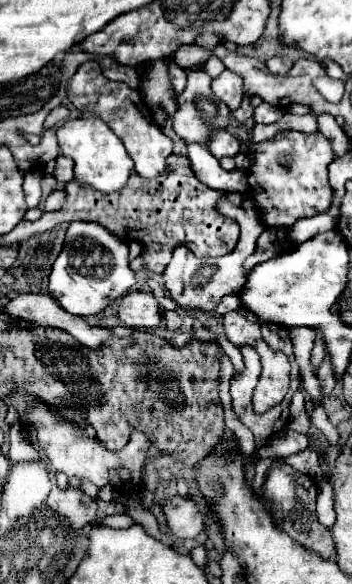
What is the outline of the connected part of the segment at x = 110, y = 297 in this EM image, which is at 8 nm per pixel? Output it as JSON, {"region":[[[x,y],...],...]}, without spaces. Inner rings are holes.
{"region":[[[71,223],[65,233],[63,251],[55,259],[49,275],[49,291],[71,315],[97,315],[135,285],[135,275],[129,267],[127,255],[127,245],[117,241],[117,237],[105,227],[93,223]]]}

